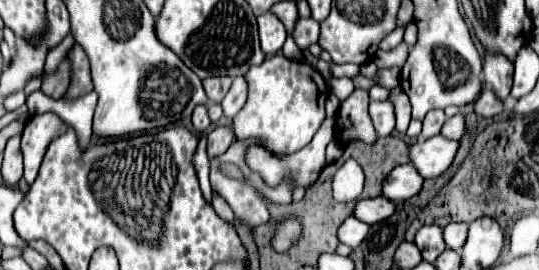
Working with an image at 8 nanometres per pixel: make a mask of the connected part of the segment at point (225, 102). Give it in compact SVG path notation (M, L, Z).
M243 76L233 78L233 84L229 88L229 92L225 94L225 98L221 100L221 108L223 108L223 116L233 118L237 114L237 110L243 108L247 100L247 82Z

